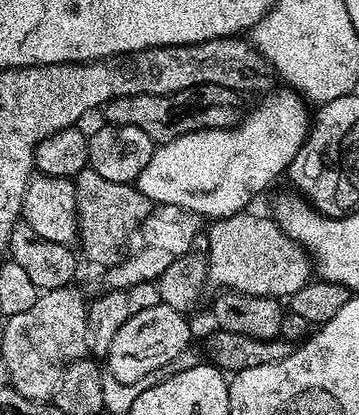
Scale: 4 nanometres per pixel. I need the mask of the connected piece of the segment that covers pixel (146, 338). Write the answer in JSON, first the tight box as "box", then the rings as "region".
{"box":[106,304,192,382],"region":[[[163,304],[154,308],[146,308],[146,312],[138,312],[138,316],[130,316],[108,349],[106,369],[120,381],[134,382],[142,380],[146,372],[161,368],[166,363],[174,360],[178,353],[189,349],[192,330],[181,311]]]}

